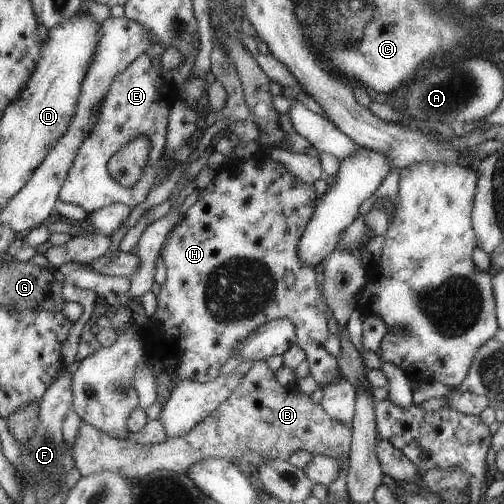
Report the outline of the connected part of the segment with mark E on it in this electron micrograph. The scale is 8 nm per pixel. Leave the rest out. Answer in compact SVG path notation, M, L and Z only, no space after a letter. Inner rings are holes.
M139 54L127 66L127 70L117 74L115 82L111 85L110 92L102 103L96 126L79 150L74 166L71 166L70 174L60 193L61 201L79 205L87 214L116 203L125 204L130 208L141 203L147 196L149 186L152 186L153 176L156 176L155 164L157 164L157 160L160 160L159 156L163 154L163 152L154 151L163 150L163 142L166 142L165 124L168 124L169 104L171 104L169 86L163 84L161 76L151 66L147 54ZM141 136L150 141L153 160L146 161L146 167L141 177L135 182L135 192L129 192L129 188L122 186L110 174L109 162L118 154L119 150L127 147L130 141Z

